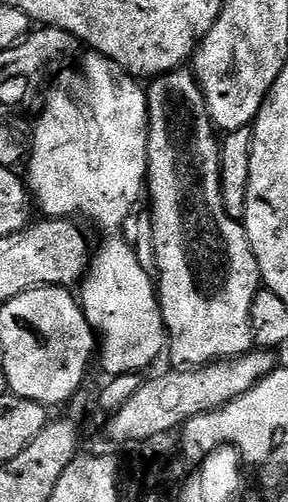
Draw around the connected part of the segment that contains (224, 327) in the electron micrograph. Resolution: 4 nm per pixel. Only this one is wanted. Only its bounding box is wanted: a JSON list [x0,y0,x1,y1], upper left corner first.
[147,70,262,369]

